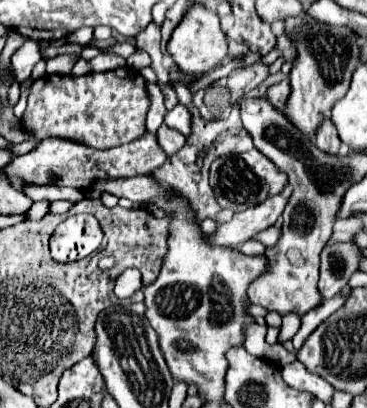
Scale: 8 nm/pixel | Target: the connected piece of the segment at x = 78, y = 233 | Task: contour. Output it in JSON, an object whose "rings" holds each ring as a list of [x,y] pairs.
{"rings":[[[73,215],[51,235],[51,255],[57,261],[77,261],[99,249],[103,231],[93,215]]]}

